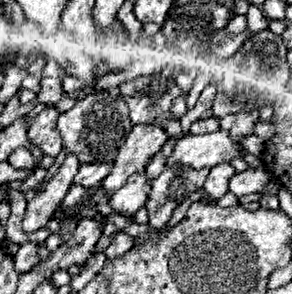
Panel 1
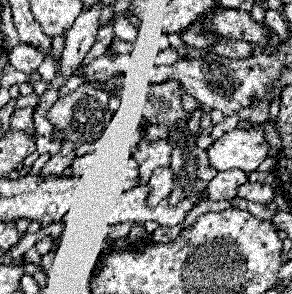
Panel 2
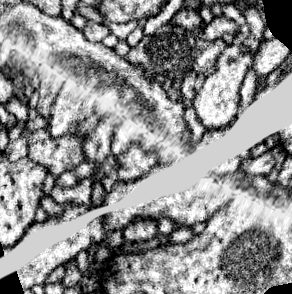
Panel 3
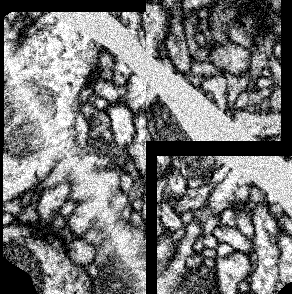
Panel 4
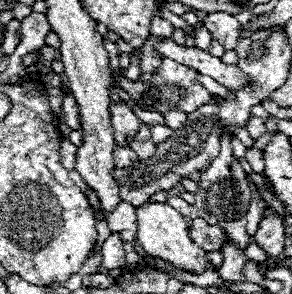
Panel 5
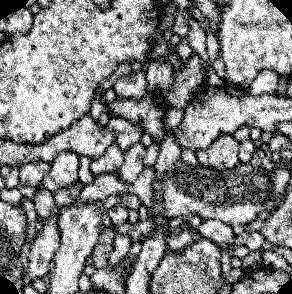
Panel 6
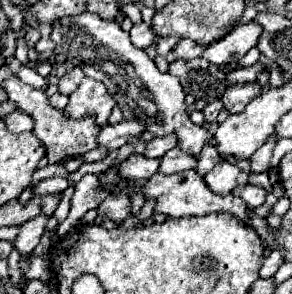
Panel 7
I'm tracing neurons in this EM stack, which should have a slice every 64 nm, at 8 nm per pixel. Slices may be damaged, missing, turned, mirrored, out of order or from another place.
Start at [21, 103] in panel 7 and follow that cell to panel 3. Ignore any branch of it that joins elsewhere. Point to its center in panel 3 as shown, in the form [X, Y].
[56, 155]

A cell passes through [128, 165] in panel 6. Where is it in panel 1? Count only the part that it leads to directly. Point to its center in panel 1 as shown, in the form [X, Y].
[143, 141]

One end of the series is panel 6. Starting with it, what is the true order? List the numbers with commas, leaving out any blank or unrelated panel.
6, 7, 3, 5, 2, 4, 1

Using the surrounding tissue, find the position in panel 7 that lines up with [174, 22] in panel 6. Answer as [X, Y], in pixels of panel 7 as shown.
[46, 227]

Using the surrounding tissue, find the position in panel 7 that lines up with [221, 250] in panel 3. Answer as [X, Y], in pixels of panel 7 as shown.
[179, 251]

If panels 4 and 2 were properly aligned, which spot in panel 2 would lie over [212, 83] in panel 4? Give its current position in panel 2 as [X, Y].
[59, 122]

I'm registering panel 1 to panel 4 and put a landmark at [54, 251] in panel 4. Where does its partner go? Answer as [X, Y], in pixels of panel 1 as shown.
[277, 148]

